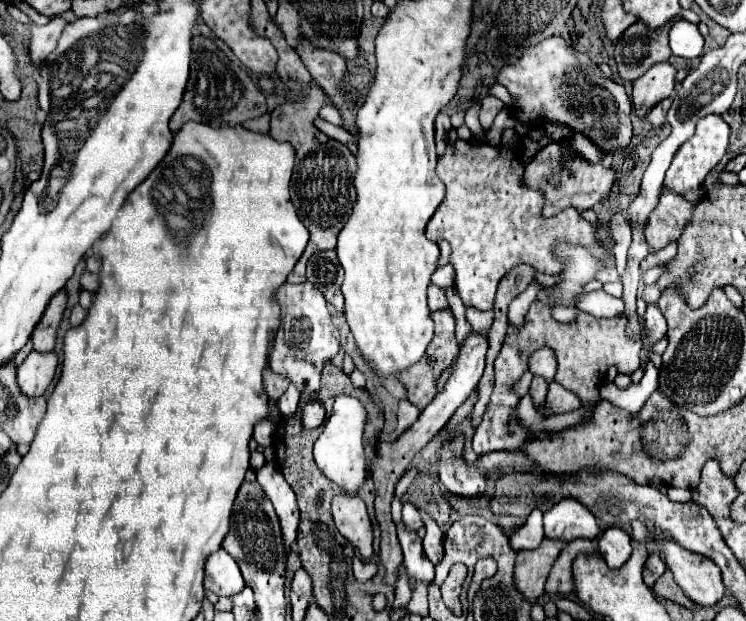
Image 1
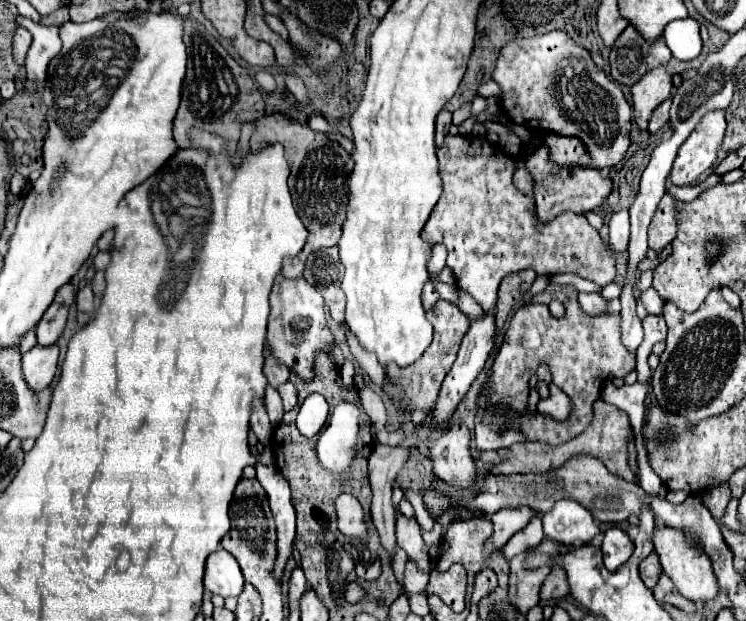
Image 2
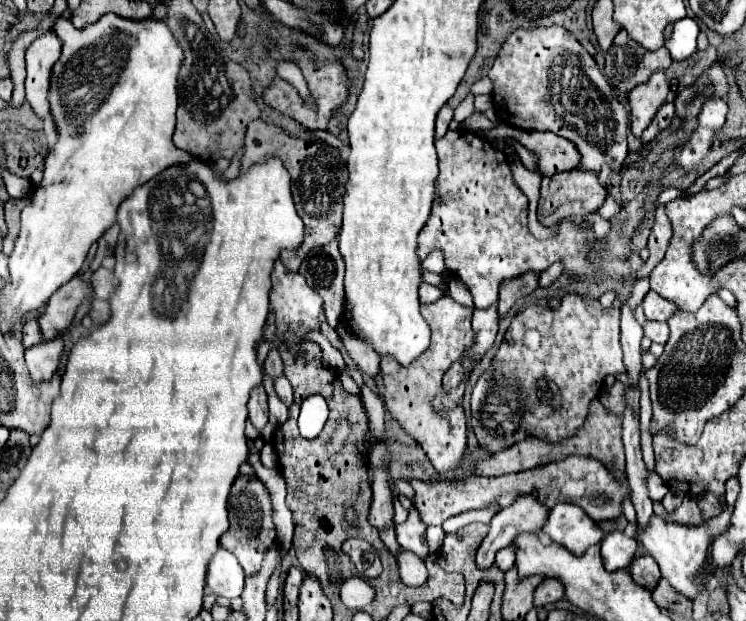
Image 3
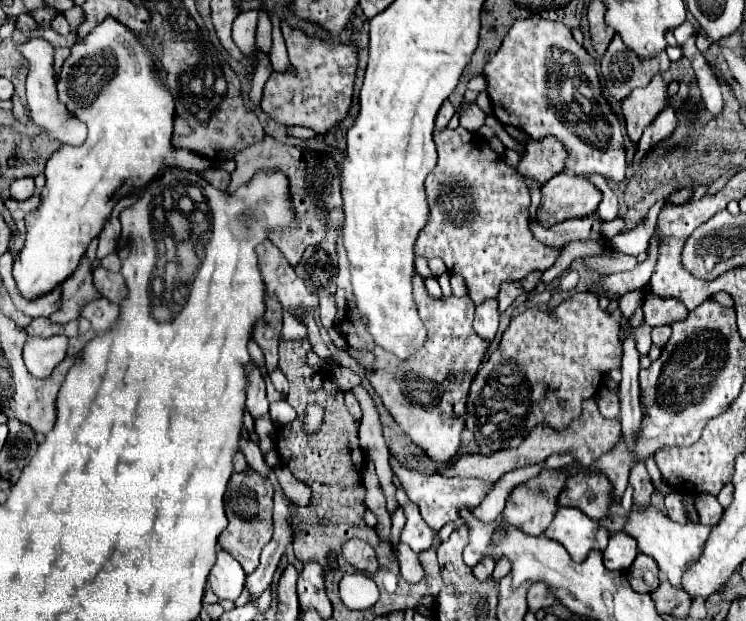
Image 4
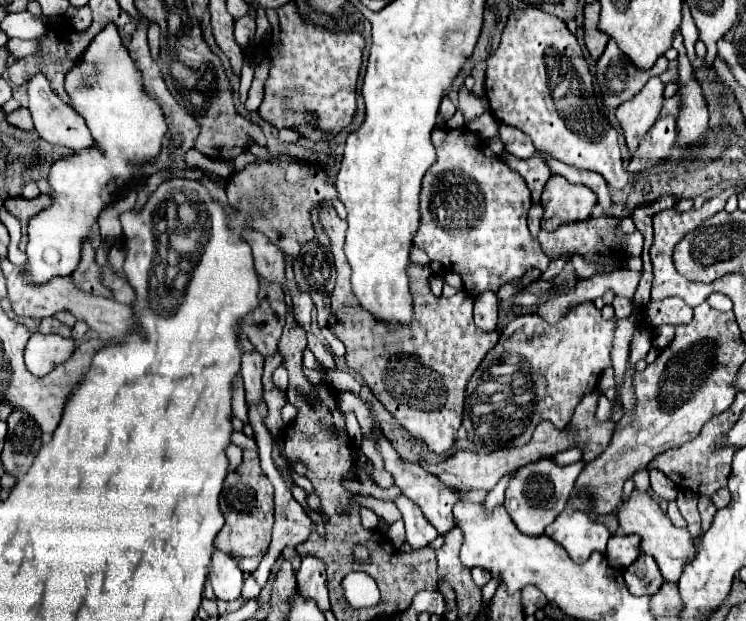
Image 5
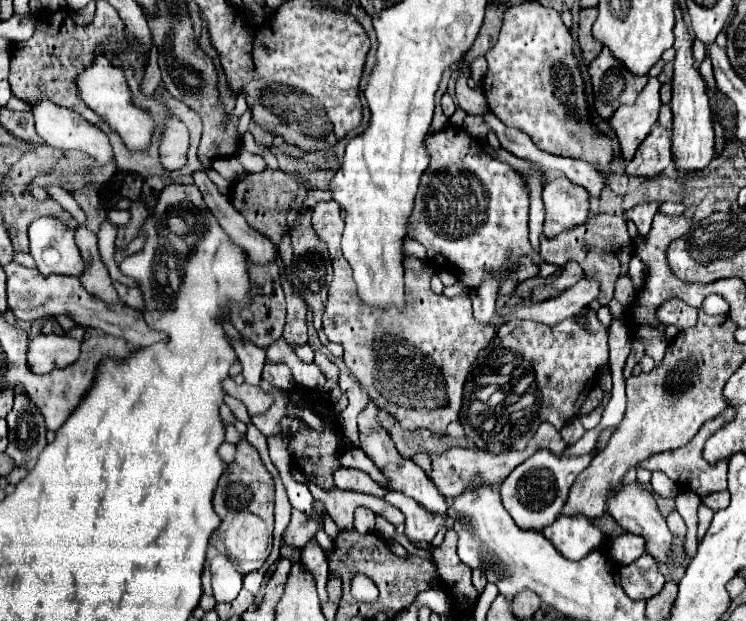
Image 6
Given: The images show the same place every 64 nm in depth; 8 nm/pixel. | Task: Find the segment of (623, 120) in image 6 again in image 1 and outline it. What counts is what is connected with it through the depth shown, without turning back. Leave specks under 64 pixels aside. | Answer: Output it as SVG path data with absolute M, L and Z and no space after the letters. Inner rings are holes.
M660 62L634 82L632 104L638 116L644 116L652 106L676 90L676 74L678 68L672 62Z

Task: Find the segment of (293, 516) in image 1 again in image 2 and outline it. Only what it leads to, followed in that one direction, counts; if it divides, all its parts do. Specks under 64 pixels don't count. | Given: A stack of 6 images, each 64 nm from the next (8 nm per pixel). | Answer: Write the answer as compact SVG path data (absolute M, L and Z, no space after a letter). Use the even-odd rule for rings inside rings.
M256 464L256 478L266 490L272 514L276 518L278 528L278 558L276 558L276 574L282 578L282 570L286 560L292 556L294 546L294 534L296 534L296 510L290 498L290 488L284 476L280 476L276 464L264 466Z

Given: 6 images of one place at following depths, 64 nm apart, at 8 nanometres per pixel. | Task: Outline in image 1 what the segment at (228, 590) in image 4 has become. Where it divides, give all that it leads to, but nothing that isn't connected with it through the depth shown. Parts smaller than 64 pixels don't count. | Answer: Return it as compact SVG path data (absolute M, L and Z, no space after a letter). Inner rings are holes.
M224 548L208 556L204 588L216 596L234 596L244 588L244 578L236 560Z

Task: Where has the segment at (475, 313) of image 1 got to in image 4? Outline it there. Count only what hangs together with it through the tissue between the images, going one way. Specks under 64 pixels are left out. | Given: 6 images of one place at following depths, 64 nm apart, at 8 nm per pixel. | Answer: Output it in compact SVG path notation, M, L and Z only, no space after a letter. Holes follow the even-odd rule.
M451 274L450 286L452 290L452 295L456 297L463 297L468 295L468 290L466 284L459 274Z

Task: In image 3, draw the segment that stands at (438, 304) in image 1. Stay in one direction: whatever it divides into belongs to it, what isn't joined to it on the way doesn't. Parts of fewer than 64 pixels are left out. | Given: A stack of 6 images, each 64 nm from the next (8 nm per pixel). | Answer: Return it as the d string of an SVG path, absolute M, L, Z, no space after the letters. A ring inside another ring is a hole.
M422 284L420 286L420 302L422 304L432 304L432 302L436 302L440 298L440 290L436 290L432 284Z

